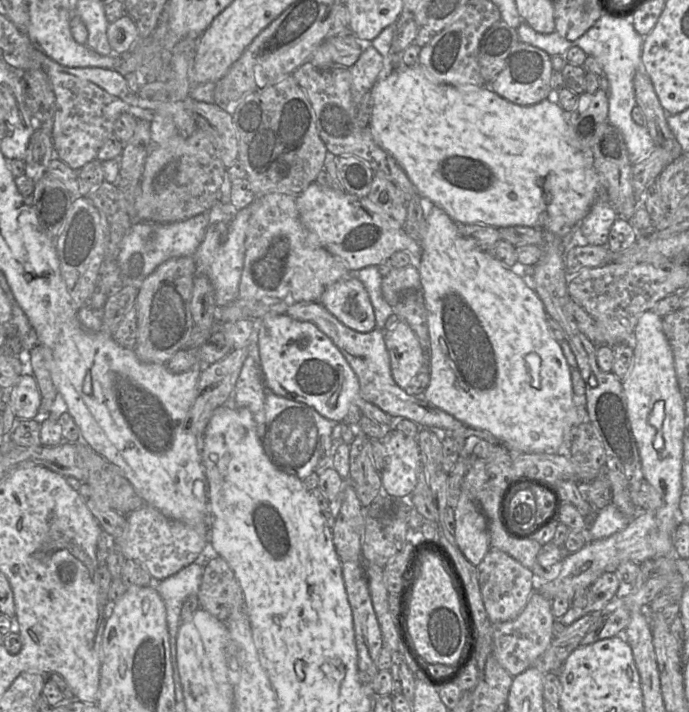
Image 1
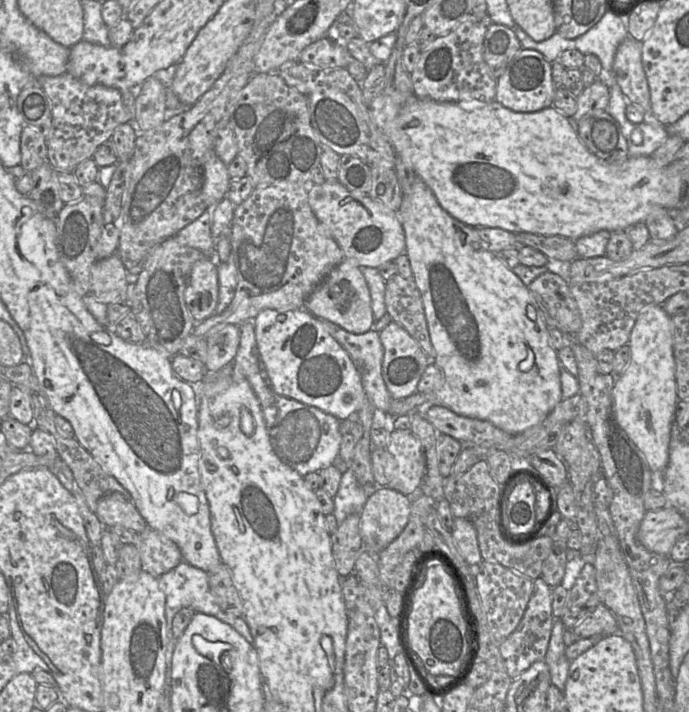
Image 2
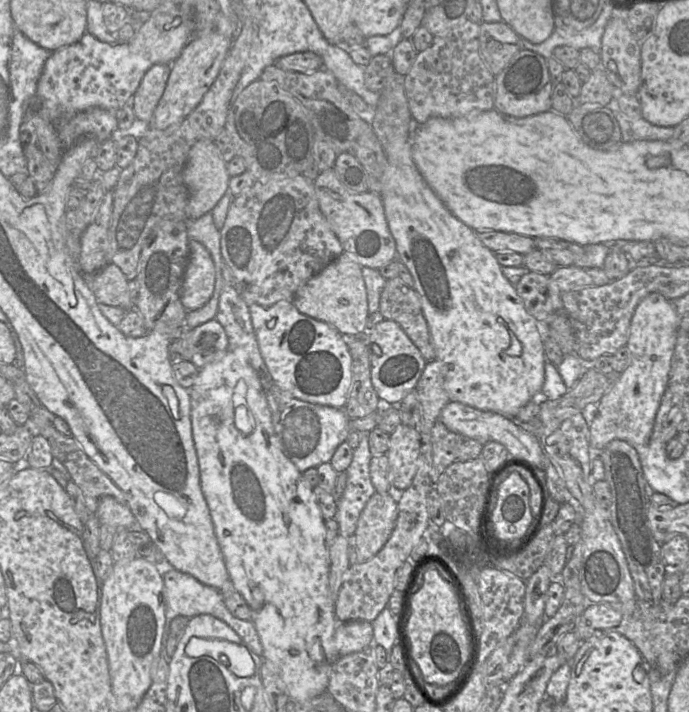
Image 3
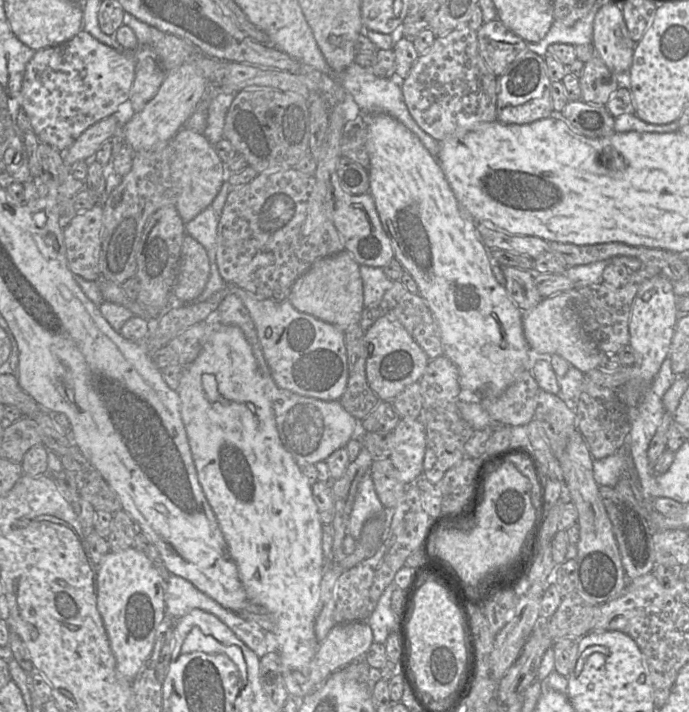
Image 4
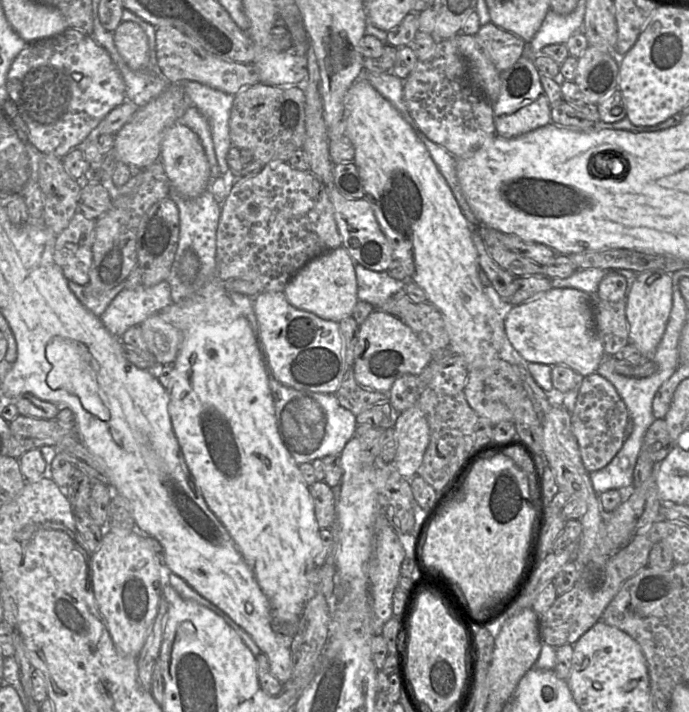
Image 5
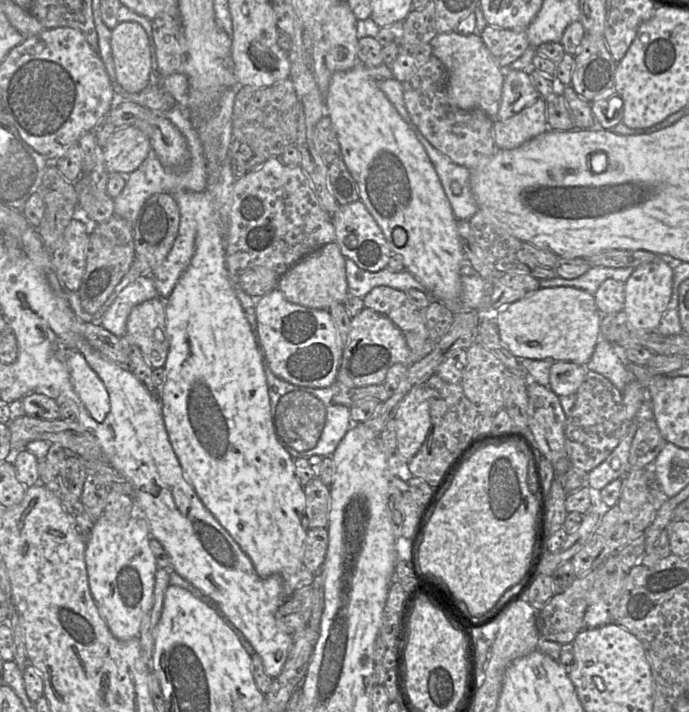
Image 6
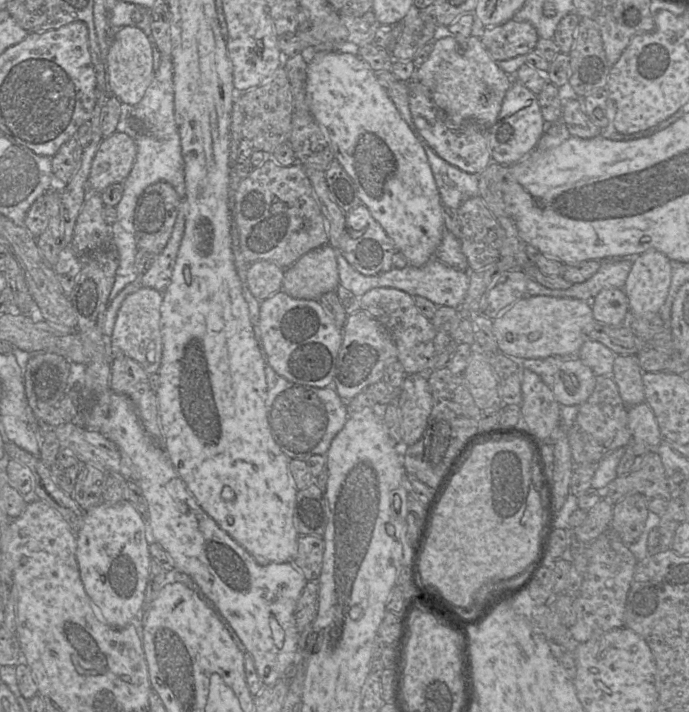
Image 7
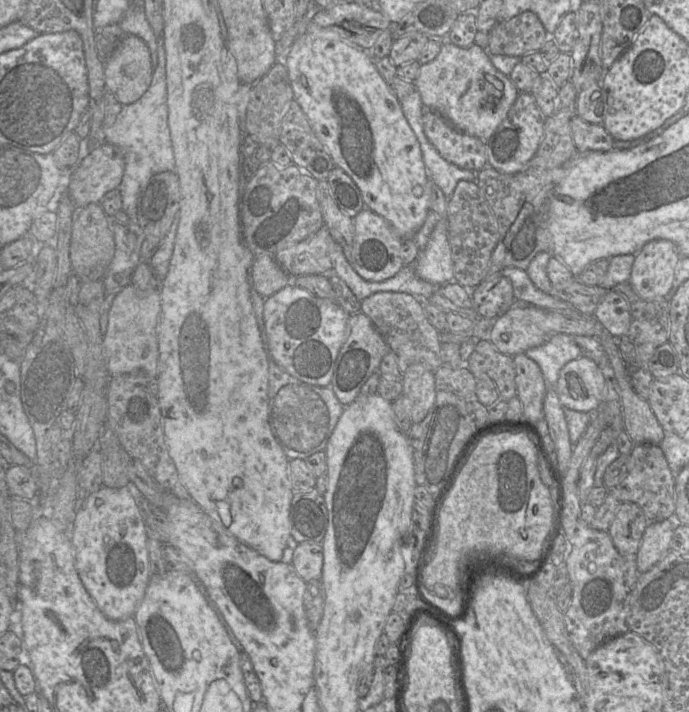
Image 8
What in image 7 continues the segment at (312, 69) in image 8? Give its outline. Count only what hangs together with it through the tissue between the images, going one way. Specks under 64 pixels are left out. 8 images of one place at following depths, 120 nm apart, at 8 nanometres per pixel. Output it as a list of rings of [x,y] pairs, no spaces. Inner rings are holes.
[[[338,51],[313,52],[308,57],[306,95],[308,98],[309,113],[325,131],[333,151],[334,160],[339,162],[348,176],[353,180],[361,204],[368,208],[372,217],[381,225],[386,234],[393,241],[397,252],[401,252],[405,256],[409,264],[408,266],[422,267],[425,265],[434,256],[442,241],[445,228],[442,215],[443,204],[423,147],[388,96],[386,88],[378,82],[375,72],[355,53]]]

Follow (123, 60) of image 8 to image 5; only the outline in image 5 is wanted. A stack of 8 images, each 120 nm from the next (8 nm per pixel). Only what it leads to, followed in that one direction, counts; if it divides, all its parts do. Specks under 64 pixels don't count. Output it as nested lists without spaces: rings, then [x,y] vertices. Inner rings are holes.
[[[122,21],[113,31],[117,51],[131,70],[149,66],[149,45],[142,28],[134,22]]]

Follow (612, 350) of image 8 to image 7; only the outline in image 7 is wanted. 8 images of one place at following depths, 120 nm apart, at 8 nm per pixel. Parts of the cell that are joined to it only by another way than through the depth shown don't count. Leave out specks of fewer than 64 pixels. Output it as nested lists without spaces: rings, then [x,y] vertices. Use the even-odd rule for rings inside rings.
[[[646,401],[628,407],[628,428],[631,441],[651,448],[657,448],[663,439],[654,412]]]

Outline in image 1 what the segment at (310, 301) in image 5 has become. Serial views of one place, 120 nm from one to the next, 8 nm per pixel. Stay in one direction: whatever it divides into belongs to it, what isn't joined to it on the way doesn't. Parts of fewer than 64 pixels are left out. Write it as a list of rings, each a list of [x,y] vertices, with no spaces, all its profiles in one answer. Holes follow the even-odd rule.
[[[355,275],[327,287],[319,302],[341,323],[357,332],[366,333],[376,328],[369,294]]]

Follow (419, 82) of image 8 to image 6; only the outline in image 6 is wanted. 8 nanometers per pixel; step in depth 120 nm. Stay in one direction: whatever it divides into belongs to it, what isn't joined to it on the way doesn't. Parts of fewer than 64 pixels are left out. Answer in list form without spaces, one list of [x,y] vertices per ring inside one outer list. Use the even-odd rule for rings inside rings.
[[[452,31],[437,34],[430,44],[432,55],[446,68],[446,91],[452,104],[462,110],[479,109],[492,120],[495,119],[502,97],[504,69],[496,63],[481,37],[476,34],[460,35]]]

